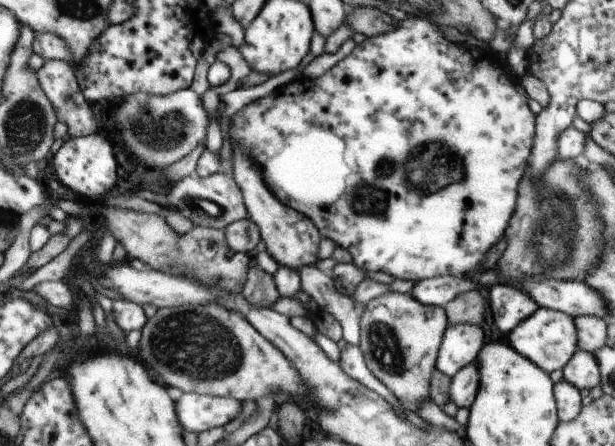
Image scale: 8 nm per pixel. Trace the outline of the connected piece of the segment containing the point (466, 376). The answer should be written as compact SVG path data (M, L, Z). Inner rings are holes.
M475 363L467 364L452 378L449 384L448 396L457 409L469 409L475 402L476 392L479 390L480 376Z

